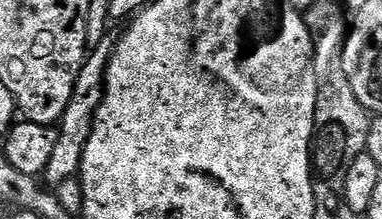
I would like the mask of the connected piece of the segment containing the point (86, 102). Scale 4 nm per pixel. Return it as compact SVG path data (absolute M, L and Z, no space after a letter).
M110 38L101 41L101 45L90 48L87 60L83 63L81 73L77 77L77 85L73 85L73 97L69 101L67 112L63 114L63 118L57 124L59 140L53 149L53 161L49 161L45 172L48 184L58 185L76 178L79 174L79 166L85 153L85 145L89 141L89 135L93 129L95 114L103 100L103 82L107 76L107 66L113 52L115 52L115 43Z

